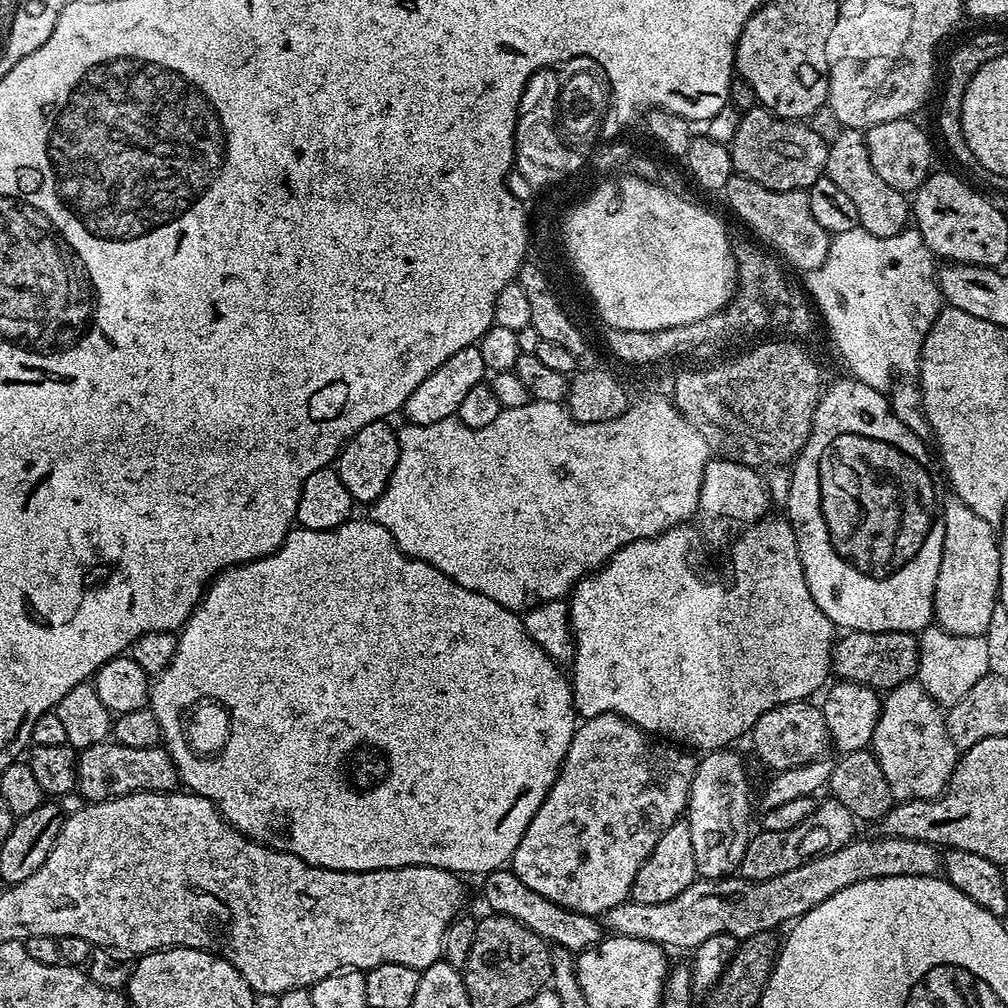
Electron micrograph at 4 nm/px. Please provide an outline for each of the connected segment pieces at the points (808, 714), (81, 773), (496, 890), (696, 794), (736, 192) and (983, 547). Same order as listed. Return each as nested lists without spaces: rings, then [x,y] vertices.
[[[808,700],[786,702],[782,706],[774,706],[774,710],[766,710],[766,714],[762,714],[762,718],[758,718],[758,722],[752,727],[751,740],[757,758],[766,767],[772,768],[768,770],[773,773],[819,760],[825,755],[824,751],[830,748],[824,713]]]
[[[105,742],[79,749],[76,758],[75,791],[94,804],[135,792],[175,792],[179,784],[180,775],[163,747],[134,750],[134,746]]]
[[[507,867],[497,868],[496,871],[487,873],[483,880],[484,900],[492,907],[489,909],[495,915],[522,922],[522,926],[534,930],[534,934],[538,934],[549,945],[579,954],[605,939],[606,929],[597,917],[576,913],[574,910],[564,909],[550,902],[550,898],[546,898],[542,892],[530,890],[530,886],[526,886],[526,882],[522,882],[522,878],[518,878],[515,872]]]
[[[716,749],[713,752],[705,753],[698,761],[696,765],[695,774],[691,782],[691,788],[689,788],[688,802],[686,809],[686,819],[690,826],[690,838],[694,845],[694,862],[696,863],[696,874],[699,879],[702,880],[722,880],[725,879],[737,871],[742,862],[742,854],[746,854],[746,846],[752,837],[751,830],[748,830],[750,824],[750,796],[748,794],[748,776],[746,774],[746,768],[740,755],[736,754],[735,749]]]
[[[733,174],[726,187],[728,204],[761,236],[763,243],[769,249],[781,252],[796,268],[801,268],[804,274],[812,272],[822,262],[826,262],[830,234],[818,226],[814,214],[810,214],[810,202],[807,191],[779,192],[770,190],[750,178]]]
[[[954,494],[944,497],[944,541],[942,542],[942,562],[938,566],[938,582],[934,590],[934,620],[950,634],[959,636],[984,636],[990,622],[991,611],[998,603],[1000,591],[1000,545],[998,532],[993,525],[978,518],[962,498]]]

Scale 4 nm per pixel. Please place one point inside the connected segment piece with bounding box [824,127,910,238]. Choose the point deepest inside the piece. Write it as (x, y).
(882, 211)

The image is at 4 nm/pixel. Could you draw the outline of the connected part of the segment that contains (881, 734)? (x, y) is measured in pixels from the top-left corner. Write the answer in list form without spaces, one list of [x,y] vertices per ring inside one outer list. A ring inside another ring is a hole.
[[[915,679],[899,684],[883,697],[870,750],[876,755],[878,766],[882,766],[886,782],[890,782],[893,797],[900,802],[935,800],[943,793],[958,759],[941,705],[931,700]]]

